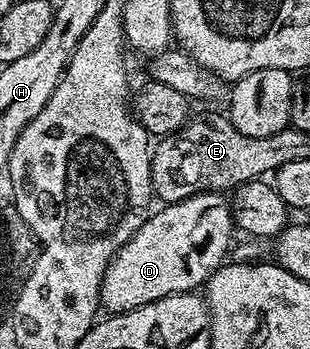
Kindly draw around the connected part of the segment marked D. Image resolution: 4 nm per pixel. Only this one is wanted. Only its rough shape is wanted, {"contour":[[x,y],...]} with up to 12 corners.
{"contour":[[219,191],[152,212],[109,263],[108,314],[206,286],[233,245]]}

